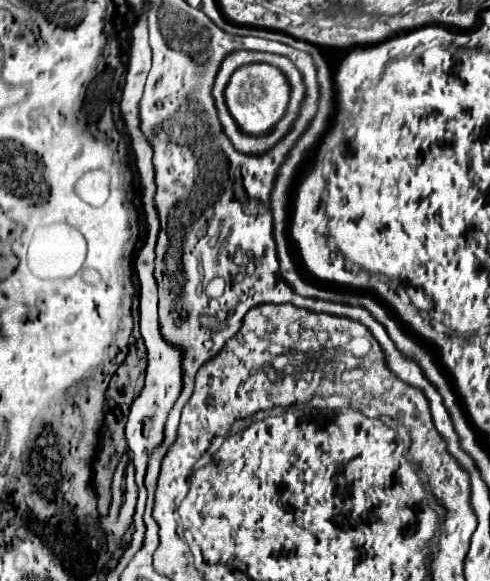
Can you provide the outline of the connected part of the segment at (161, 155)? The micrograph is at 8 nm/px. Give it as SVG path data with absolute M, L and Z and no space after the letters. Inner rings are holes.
M208 16L198 20L198 32L162 32L162 24L154 24L154 32L150 32L149 26L149 44L152 67L140 100L140 116L142 132L146 132L154 144L158 184L156 208L160 214L160 236L154 276L160 294L162 334L176 344L186 344L186 384L170 412L166 444L162 444L162 448L170 448L176 442L182 408L192 396L200 366L214 358L224 344L238 334L244 316L252 308L260 304L290 304L290 296L294 296L294 292L278 280L278 258L268 206L270 184L274 182L278 164L282 164L282 148L276 144L264 154L238 152L224 134L212 98L220 64L232 52L256 50L292 60L294 48L256 36L222 32ZM226 246L250 246L258 254L258 268L248 276L248 282L234 284L234 266L224 264ZM216 276L226 280L226 288L220 298L210 298L206 288Z

